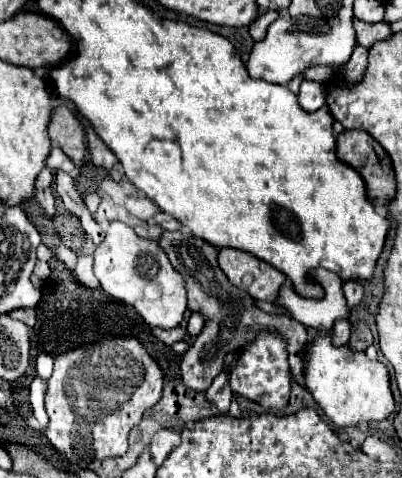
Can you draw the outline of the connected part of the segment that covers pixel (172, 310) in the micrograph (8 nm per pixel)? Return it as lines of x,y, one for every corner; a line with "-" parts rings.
111,221
105,241
95,249
93,257
93,271
103,291
127,305
133,305
147,325
173,329
181,323
187,309
185,281
167,259
159,241
143,239
133,231
133,227
121,221

